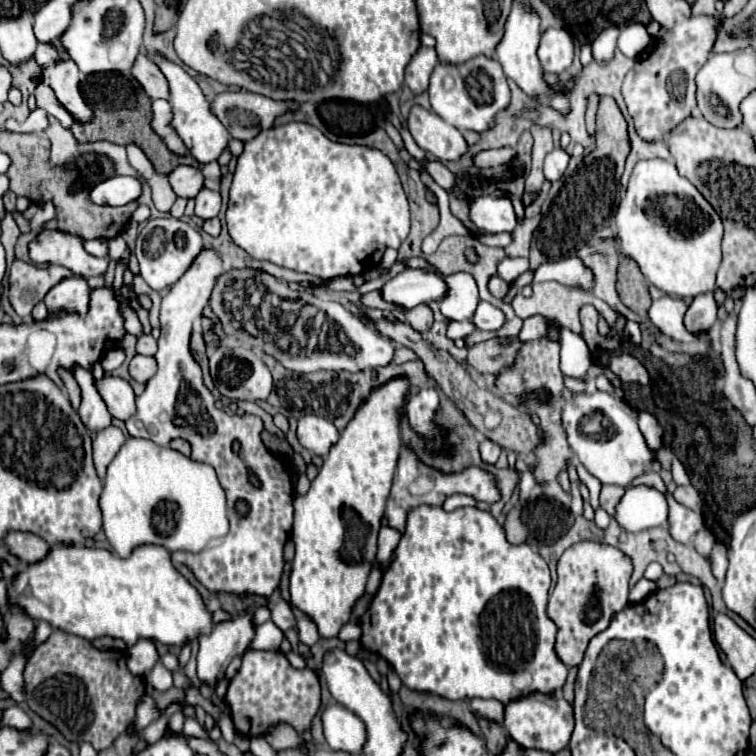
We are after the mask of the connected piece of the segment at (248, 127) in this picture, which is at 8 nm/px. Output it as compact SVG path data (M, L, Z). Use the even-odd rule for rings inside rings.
M226 91L226 93L218 93L212 99L212 109L214 109L216 117L222 121L222 125L226 125L228 133L234 139L250 141L260 131L270 129L276 117L280 117L280 115L284 115L288 111L294 113L298 109L298 105L292 103L292 101L274 101L270 97L264 97L264 95L258 95L258 93L250 93L250 91Z

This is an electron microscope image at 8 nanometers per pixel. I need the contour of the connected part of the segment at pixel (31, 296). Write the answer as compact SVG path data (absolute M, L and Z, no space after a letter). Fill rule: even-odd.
M16 259L12 267L8 269L8 281L10 281L10 303L14 305L16 313L24 319L30 317L36 303L40 303L46 293L58 285L62 279L74 277L70 269L62 265L50 265L50 267L36 267L32 263Z

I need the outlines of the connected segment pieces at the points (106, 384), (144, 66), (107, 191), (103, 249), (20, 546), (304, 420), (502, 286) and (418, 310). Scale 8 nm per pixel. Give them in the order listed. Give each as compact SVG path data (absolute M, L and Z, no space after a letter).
M106 375L100 381L94 379L94 385L96 385L96 391L100 393L100 397L106 403L112 417L116 417L120 421L126 421L134 413L136 395L124 379Z
M142 53L138 55L138 61L132 67L132 75L144 87L144 91L148 93L150 99L158 99L158 97L168 99L170 97L166 77L162 75L158 65L148 55L142 55Z
M110 177L110 181L102 181L90 191L90 199L96 205L120 207L136 201L142 195L142 183L136 177Z
M82 241L84 251L94 257L106 257L108 255L108 243L106 241Z
M14 531L14 533L8 533L4 541L6 541L10 553L20 557L20 561L24 561L24 563L38 563L50 551L50 545L42 537L32 535L32 533Z
M304 415L298 419L298 441L312 453L324 457L338 441L338 429L334 423L318 415Z
M492 277L490 279L490 283L488 283L488 287L490 287L490 293L494 295L494 297L506 297L506 293L508 293L508 289L510 289L510 285L506 283L506 281L502 281L500 277Z
M418 305L418 307L414 307L410 311L402 311L402 313L404 313L404 321L410 323L420 333L424 333L432 327L434 317L432 317L432 311L426 305Z

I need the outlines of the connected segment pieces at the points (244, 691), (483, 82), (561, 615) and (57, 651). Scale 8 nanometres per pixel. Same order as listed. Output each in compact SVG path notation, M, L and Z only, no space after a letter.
M248 651L228 687L226 703L232 709L236 731L244 737L264 735L268 727L278 723L290 723L302 733L310 729L312 717L320 707L320 683L310 669L294 669L282 651Z
M476 57L464 65L438 63L430 77L430 103L436 115L454 125L456 129L468 129L484 133L496 125L496 115L510 107L510 87L498 61L488 57Z
M578 541L560 555L560 559L556 563L556 573L558 573L558 581L548 595L548 607L546 607L548 617L558 627L554 651L566 667L578 667L584 659L590 639L594 635L602 633L610 625L612 617L628 607L628 581L632 575L632 561L626 553L622 553L620 549L616 549L612 545L598 543L598 541Z
M54 629L50 639L34 649L28 657L24 669L24 689L26 689L26 703L28 707L38 713L44 721L52 723L68 741L74 743L92 743L96 751L102 751L112 745L112 741L124 733L126 721L136 715L136 705L144 695L144 681L128 671L126 659L120 651L98 651L88 639L82 639L72 633L64 633Z

